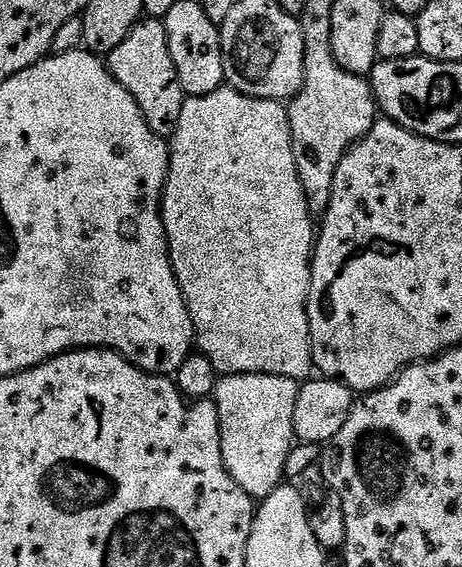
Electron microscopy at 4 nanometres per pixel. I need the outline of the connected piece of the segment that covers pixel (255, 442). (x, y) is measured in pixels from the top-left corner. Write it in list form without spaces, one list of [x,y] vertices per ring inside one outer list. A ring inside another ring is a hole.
[[[265,373],[225,375],[215,386],[223,464],[233,481],[256,501],[269,497],[284,482],[285,461],[296,442],[293,409],[299,389],[296,380]]]

